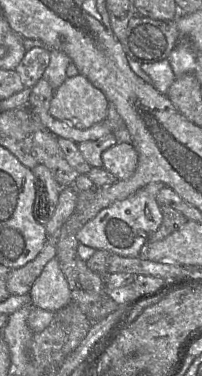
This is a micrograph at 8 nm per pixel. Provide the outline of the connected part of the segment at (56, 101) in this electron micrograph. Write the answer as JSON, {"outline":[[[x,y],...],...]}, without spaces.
{"outline":[[[68,77],[54,90],[49,114],[74,128],[85,130],[107,119],[109,100],[86,77]]]}

